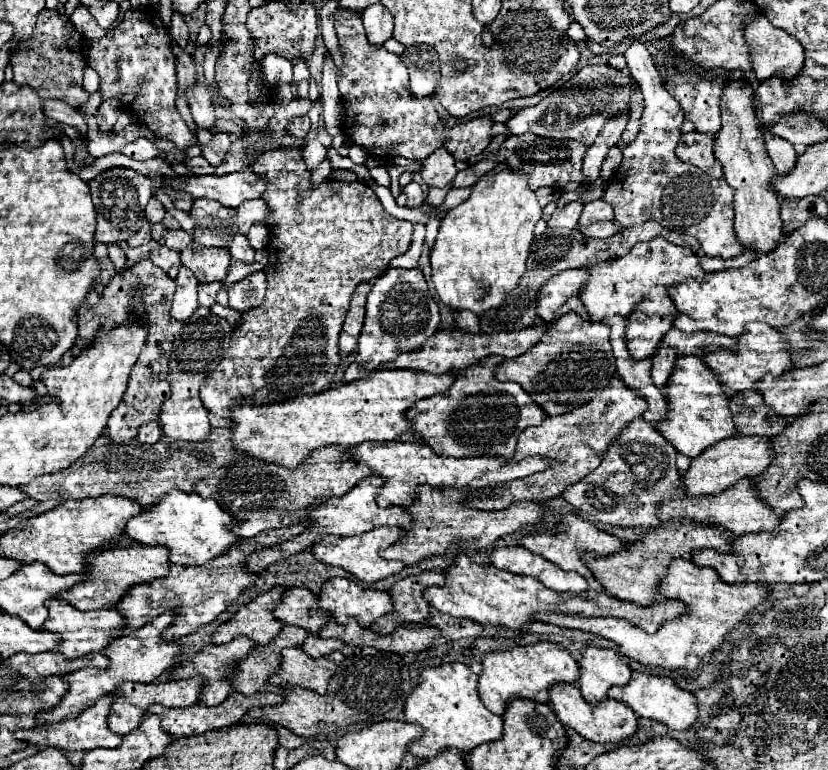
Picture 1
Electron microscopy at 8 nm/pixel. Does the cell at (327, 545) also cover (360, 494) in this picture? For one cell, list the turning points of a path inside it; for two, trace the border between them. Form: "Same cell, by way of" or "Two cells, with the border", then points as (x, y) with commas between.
Two cells, with the border (329, 535), (336, 535), (341, 537), (357, 536), (368, 533), (369, 531), (376, 529), (377, 527), (384, 526), (395, 526), (405, 530)

